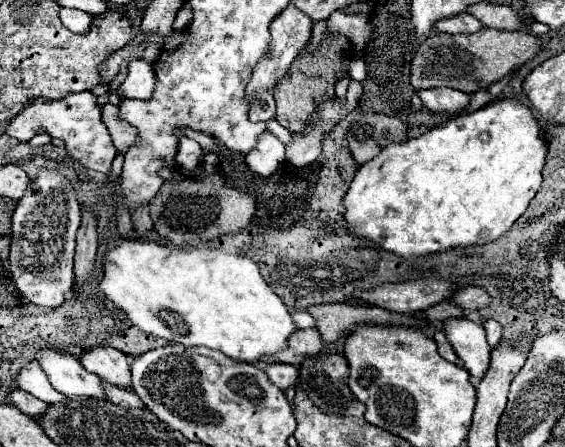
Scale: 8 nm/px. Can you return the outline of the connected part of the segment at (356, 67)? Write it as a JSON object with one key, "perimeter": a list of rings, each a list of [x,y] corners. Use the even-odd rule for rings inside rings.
{"perimeter":[[[356,57],[356,59],[352,59],[352,61],[350,61],[348,75],[350,75],[352,79],[364,81],[364,77],[366,77],[366,67],[364,67],[364,59],[362,59],[362,57]]]}

